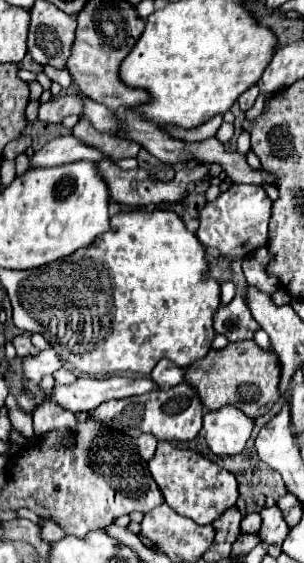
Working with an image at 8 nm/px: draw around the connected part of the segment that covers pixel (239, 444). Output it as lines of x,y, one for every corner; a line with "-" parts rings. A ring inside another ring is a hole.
223,406
203,416
203,436
217,456
235,456
243,452
255,420
235,406

